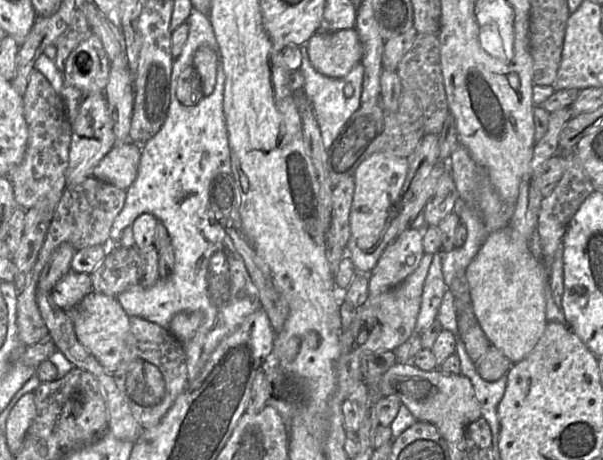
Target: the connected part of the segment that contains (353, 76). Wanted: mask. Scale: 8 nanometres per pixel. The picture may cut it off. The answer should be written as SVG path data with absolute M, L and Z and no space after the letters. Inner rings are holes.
M307 42L299 46L302 53L302 62L299 70L304 77L303 90L307 98L311 101L323 144L327 150L333 144L344 124L361 106L364 66L359 62L346 76L340 78L329 77L318 72L311 64ZM347 84L351 84L353 88L353 95L351 97L346 97L344 94L344 87Z

